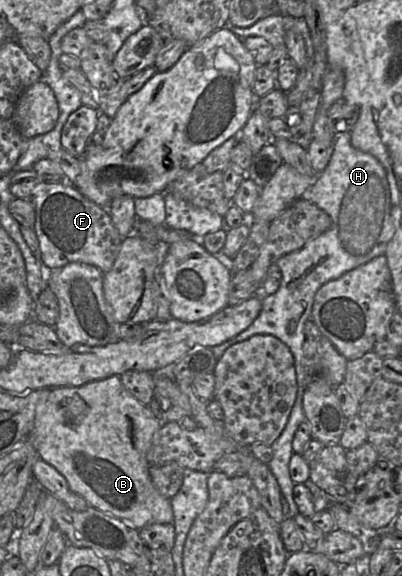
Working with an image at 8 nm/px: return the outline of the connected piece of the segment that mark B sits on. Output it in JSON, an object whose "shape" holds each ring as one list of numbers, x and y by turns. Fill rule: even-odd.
{"shape":[[113,375,105,379,91,381,79,387,56,387,49,390,50,392,47,399,40,402,36,407,33,429,26,437,26,440,32,444,38,456,46,463,55,467,65,477,70,489,73,492,82,496,90,506,100,510,101,512,124,520,137,530,140,530,150,524,173,524,174,514,171,501,160,494,154,486,149,474,151,465,147,461,146,455,152,445,155,434,162,423,153,415,148,405,142,404,125,389,119,375]]}

